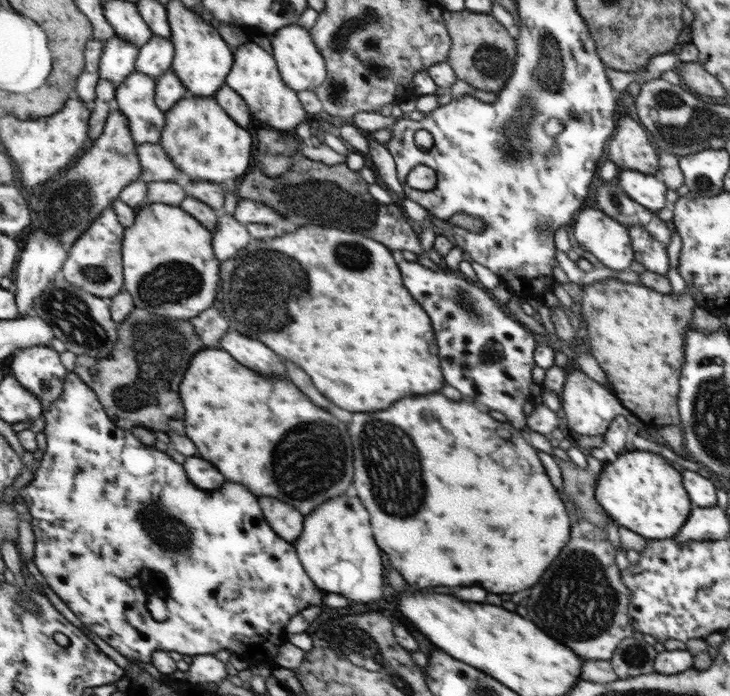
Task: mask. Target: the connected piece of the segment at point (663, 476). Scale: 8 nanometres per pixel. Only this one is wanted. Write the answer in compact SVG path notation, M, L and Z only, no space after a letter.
M633 450L633 452L623 452L623 454L619 454L617 458L615 458L615 461L611 462L605 462L603 464L603 468L601 468L601 474L597 475L597 478L601 476L601 486L597 484L596 487L596 500L599 502L601 508L605 508L604 513L607 514L607 516L613 516L612 522L618 525L619 527L626 528L627 530L638 534L640 537L643 537L643 539L652 539L655 540L665 540L665 539L672 539L675 536L679 535L679 528L683 526L683 522L685 522L685 518L687 518L687 514L689 514L689 498L687 498L687 494L685 494L685 490L683 490L683 486L681 486L681 476L679 476L679 472L677 470L673 470L661 456L657 456L657 454L651 454L651 452L641 452L641 450Z

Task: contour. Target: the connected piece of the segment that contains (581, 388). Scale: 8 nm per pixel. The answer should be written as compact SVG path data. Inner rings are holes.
M574 367L574 370L566 374L565 382L563 383L561 392L559 394L559 401L561 408L559 411L561 415L567 420L569 430L573 430L579 435L597 436L605 434L609 426L609 422L625 412L623 406L617 402L617 398L613 398L603 386L599 386L597 382L589 380L581 370Z

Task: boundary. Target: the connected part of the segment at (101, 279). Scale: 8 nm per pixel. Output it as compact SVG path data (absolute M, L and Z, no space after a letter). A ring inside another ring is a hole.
M109 207L76 240L69 249L69 259L65 261L62 276L77 288L83 288L99 298L112 299L123 289L124 232L126 227L120 221L120 214L114 207Z

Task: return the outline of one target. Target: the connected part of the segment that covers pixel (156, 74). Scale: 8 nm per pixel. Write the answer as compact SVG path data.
M153 38L138 54L136 71L157 80L164 76L171 68L175 59L175 44L170 38Z

